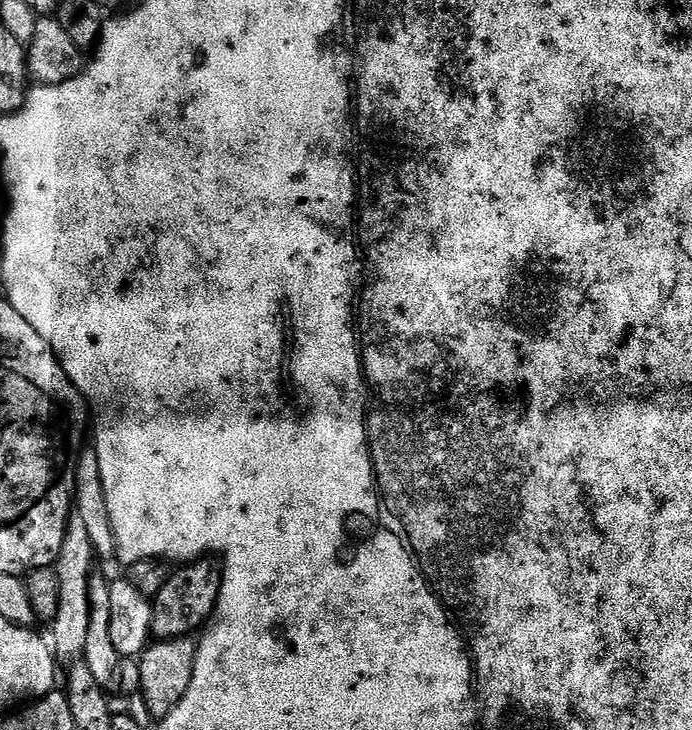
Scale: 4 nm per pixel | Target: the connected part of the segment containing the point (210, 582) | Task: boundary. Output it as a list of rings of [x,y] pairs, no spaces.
[[[197,558],[177,568],[152,600],[152,636],[156,640],[178,640],[192,634],[195,628],[203,629],[218,602],[222,568],[215,559]]]

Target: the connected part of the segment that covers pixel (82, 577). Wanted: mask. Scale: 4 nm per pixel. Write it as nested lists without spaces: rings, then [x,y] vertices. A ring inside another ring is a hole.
[[[75,514],[69,516],[66,532],[62,538],[61,549],[56,555],[56,597],[58,614],[50,621],[52,636],[50,647],[59,663],[64,666],[79,661],[86,646],[87,627],[90,626],[90,604],[88,598],[88,580],[94,575],[92,560],[97,559],[96,551],[90,542],[90,534],[82,518]]]

